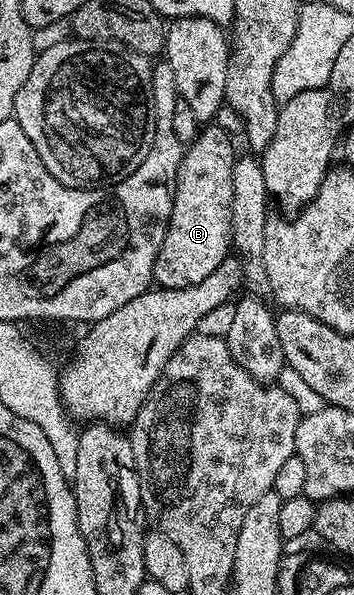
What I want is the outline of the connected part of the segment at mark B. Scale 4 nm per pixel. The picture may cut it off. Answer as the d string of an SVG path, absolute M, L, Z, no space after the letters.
M210 122L183 151L168 230L154 263L153 283L157 287L194 286L231 255L232 170L236 159L233 142L229 133Z

